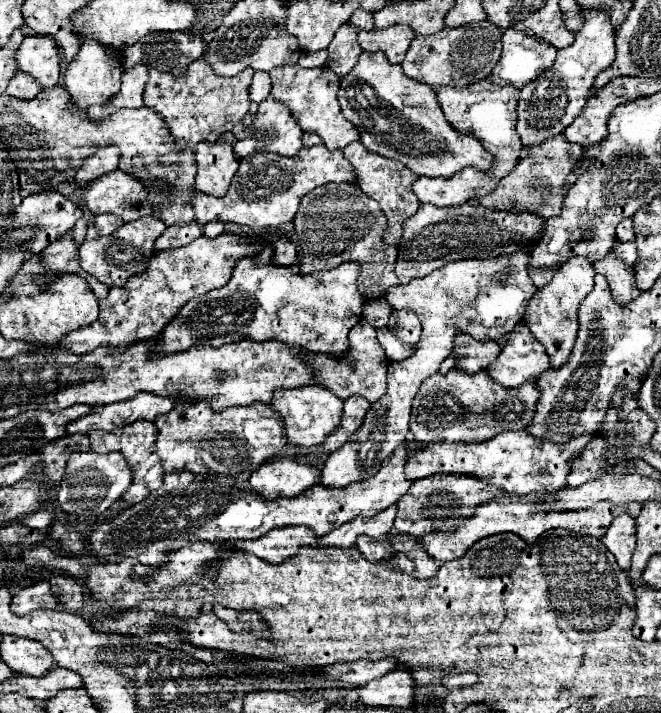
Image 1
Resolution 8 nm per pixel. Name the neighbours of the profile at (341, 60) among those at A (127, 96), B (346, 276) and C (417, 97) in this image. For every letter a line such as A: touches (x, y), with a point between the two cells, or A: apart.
A: apart
B: apart
C: touches (353, 66)

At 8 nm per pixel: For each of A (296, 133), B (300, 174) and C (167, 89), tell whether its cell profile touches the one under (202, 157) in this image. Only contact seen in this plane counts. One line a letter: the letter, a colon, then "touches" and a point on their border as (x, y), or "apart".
A: touches (234, 152)
B: touches (228, 187)
C: touches (206, 142)

